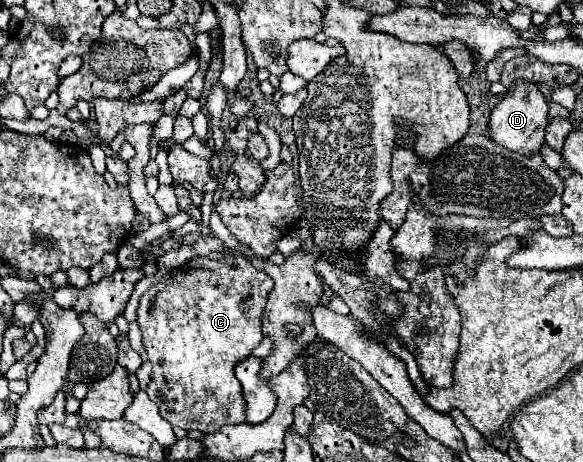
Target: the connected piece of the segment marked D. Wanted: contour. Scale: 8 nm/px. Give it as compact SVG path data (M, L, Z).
M518 80L510 90L504 94L504 98L496 104L496 108L490 114L490 132L492 140L506 146L508 150L520 152L520 154L534 154L540 152L540 146L544 144L544 130L546 130L546 118L548 118L548 104L538 84L528 80Z

